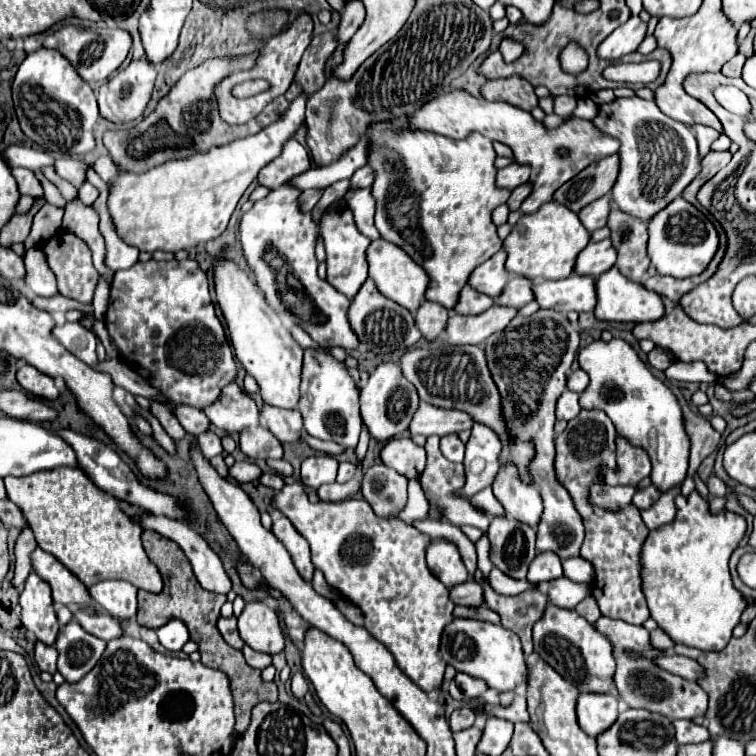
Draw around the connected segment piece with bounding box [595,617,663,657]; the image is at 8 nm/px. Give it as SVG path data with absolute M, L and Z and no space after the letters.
M601 617L595 627L607 635L613 643L615 649L627 649L645 657L661 657L663 651L651 647L651 639L649 639L649 631L645 627L639 625L629 625L625 621L613 621L609 617Z

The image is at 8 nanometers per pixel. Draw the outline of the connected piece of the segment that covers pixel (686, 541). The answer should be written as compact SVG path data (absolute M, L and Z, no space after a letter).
M697 491L689 495L687 507L679 509L671 523L649 531L641 547L643 591L651 617L675 643L685 643L689 647L697 647L703 651L719 651L729 643L731 631L739 623L741 613L747 607L745 597L733 587L729 573L729 557L737 549L745 531L747 531L745 517L731 511L711 513L709 501L703 499Z

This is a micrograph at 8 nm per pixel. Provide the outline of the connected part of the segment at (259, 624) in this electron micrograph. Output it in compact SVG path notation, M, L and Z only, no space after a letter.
M251 601L239 615L241 639L257 651L275 655L283 651L285 637L275 609L263 601Z

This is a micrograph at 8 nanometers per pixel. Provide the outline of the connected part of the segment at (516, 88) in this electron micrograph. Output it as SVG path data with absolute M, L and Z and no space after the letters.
M507 77L507 79L493 79L481 85L481 97L487 101L507 101L525 111L531 111L539 99L533 91L533 85L523 77Z

